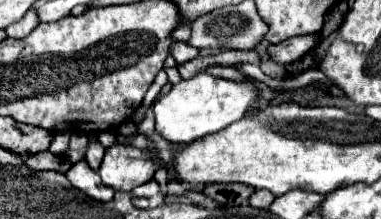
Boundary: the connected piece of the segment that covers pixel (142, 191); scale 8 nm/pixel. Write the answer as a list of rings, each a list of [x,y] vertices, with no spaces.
[[[150,180],[150,182],[146,182],[146,184],[142,184],[142,186],[138,186],[138,188],[134,188],[132,190],[132,194],[134,196],[146,196],[146,198],[152,198],[154,194],[158,194],[158,190],[160,190],[160,186],[156,184],[156,180]]]

